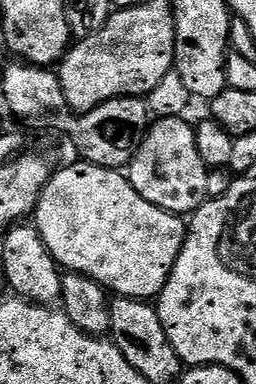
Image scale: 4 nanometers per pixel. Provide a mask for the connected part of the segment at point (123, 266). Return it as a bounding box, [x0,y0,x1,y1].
[34,163,188,301]

